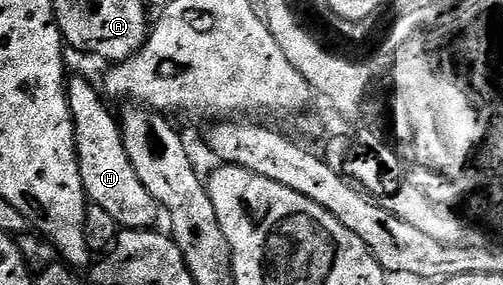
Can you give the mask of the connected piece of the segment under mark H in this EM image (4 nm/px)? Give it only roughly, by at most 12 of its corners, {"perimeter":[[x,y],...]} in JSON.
{"perimeter":[[70,75],[86,197],[118,229],[152,229],[157,203],[127,158],[102,89]]}

